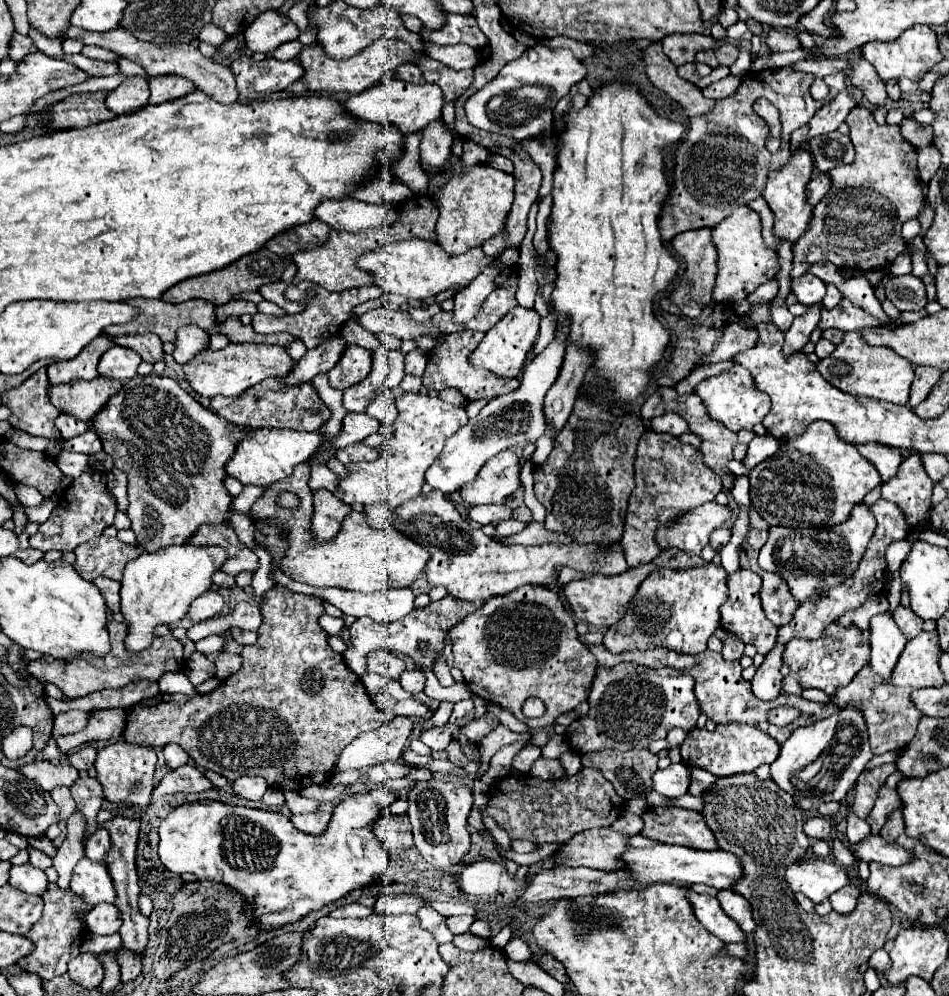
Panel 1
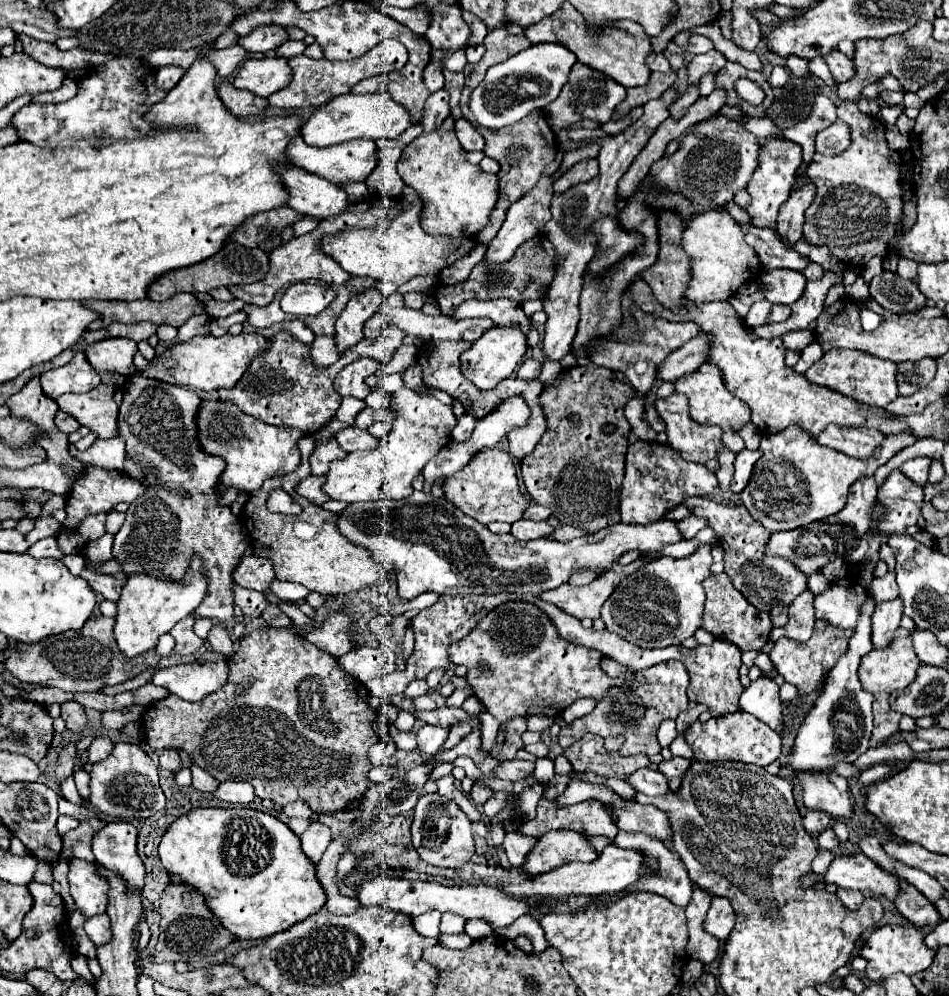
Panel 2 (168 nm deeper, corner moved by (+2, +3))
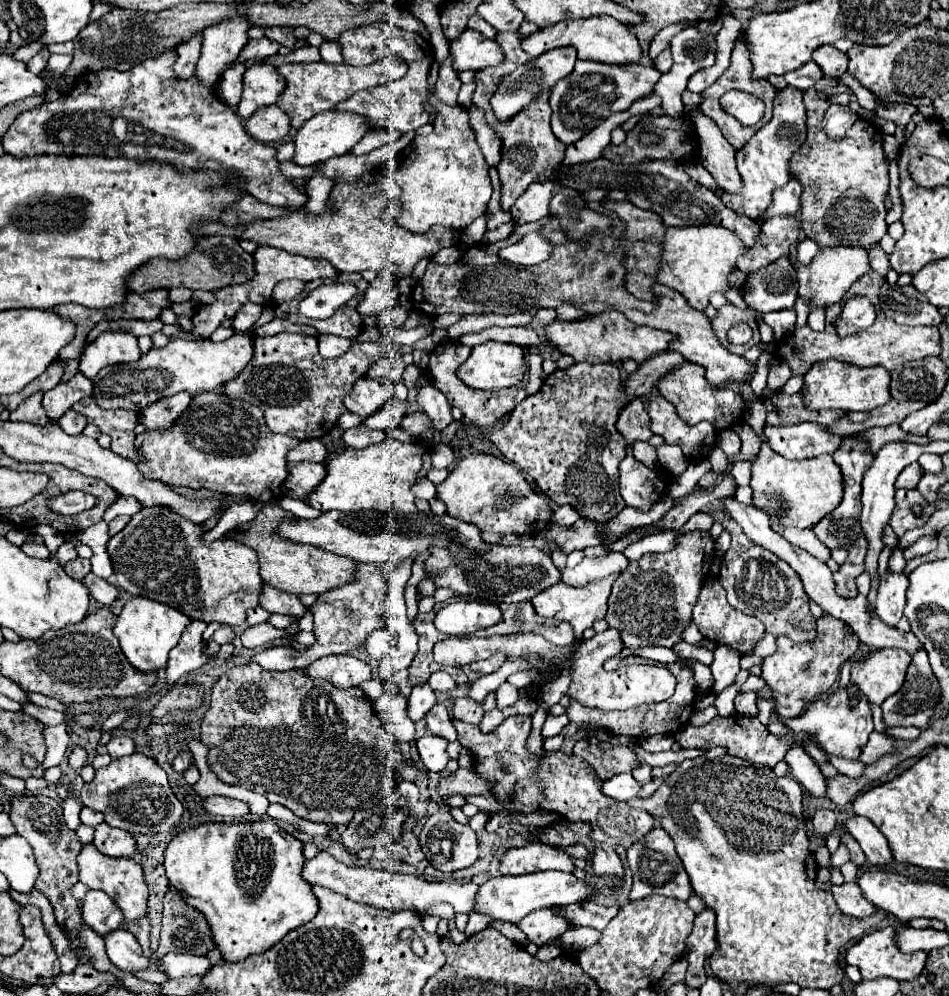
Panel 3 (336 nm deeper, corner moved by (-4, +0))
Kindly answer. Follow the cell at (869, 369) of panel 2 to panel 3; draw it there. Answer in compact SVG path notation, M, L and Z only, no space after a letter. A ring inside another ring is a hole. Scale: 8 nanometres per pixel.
M817 362L811 366L811 370L803 378L803 404L807 410L845 410L845 412L861 412L861 410L873 410L877 406L883 406L891 400L889 394L889 372L881 366L869 366L859 368L843 362Z

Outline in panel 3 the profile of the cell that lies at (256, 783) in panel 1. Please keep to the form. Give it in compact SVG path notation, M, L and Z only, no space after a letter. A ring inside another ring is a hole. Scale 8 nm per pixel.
M209 796L203 800L203 808L213 816L225 816L229 820L239 820L241 816L249 814L247 804L227 796Z

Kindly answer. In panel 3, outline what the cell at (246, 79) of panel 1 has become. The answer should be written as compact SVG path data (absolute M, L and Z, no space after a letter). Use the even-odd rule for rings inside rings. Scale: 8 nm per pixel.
M255 64L243 76L243 98L237 106L237 116L249 120L257 108L271 106L277 102L285 80L277 74L271 64Z

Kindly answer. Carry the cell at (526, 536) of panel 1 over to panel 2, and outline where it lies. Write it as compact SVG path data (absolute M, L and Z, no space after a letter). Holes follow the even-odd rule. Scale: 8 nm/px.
M561 525L561 527L557 527L551 535L549 535L549 539L557 539L557 541L569 541L569 539L575 539L575 537L581 537L581 535L585 535L583 531L579 531L579 529L575 529L575 527L569 527L569 525Z

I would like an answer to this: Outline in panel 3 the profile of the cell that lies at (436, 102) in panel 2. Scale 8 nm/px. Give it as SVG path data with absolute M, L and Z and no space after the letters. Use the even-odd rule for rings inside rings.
M449 54L439 70L439 80L435 84L435 94L441 102L447 102L449 106L457 104L457 94L459 94L461 82L457 78L457 72L453 70L453 56Z

